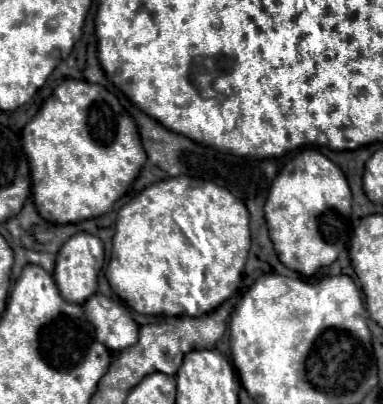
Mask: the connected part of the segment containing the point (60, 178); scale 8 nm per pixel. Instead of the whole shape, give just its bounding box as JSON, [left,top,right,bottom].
[22,80,146,224]

